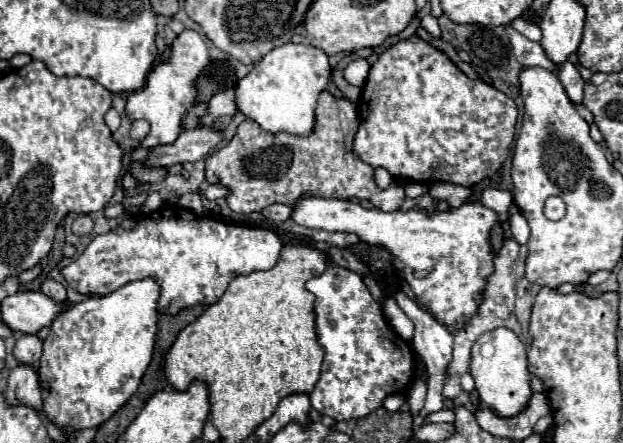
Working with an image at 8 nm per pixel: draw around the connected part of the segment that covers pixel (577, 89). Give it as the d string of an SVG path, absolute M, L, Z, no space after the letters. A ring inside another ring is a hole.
M566 62L566 64L560 68L558 78L560 78L560 82L562 82L562 86L564 86L568 98L570 98L574 104L582 104L582 96L584 96L584 80L580 78L578 70L576 70L570 62Z

